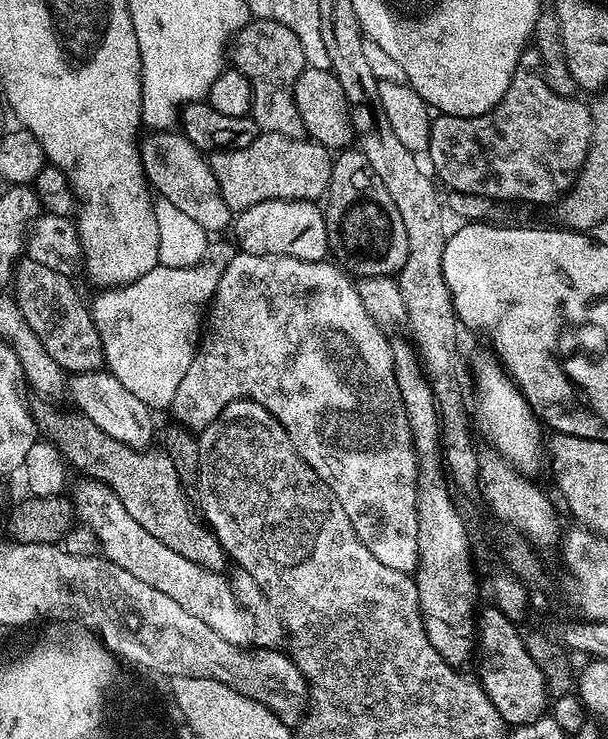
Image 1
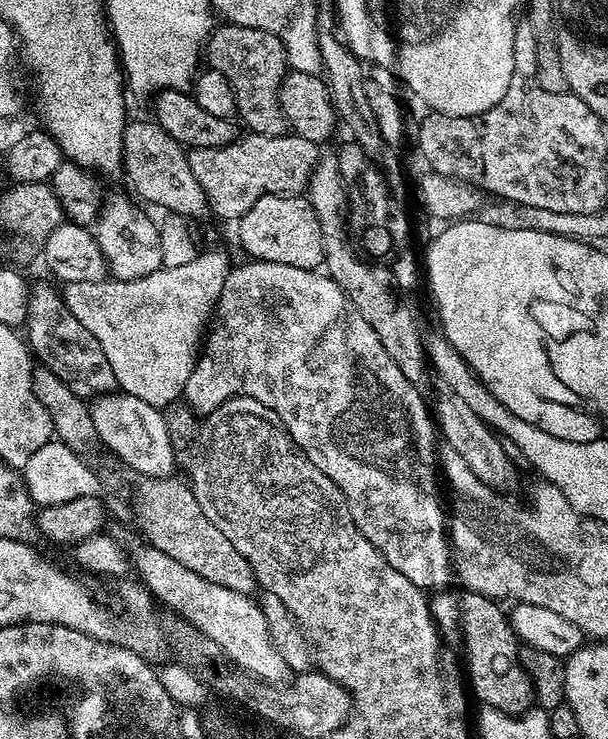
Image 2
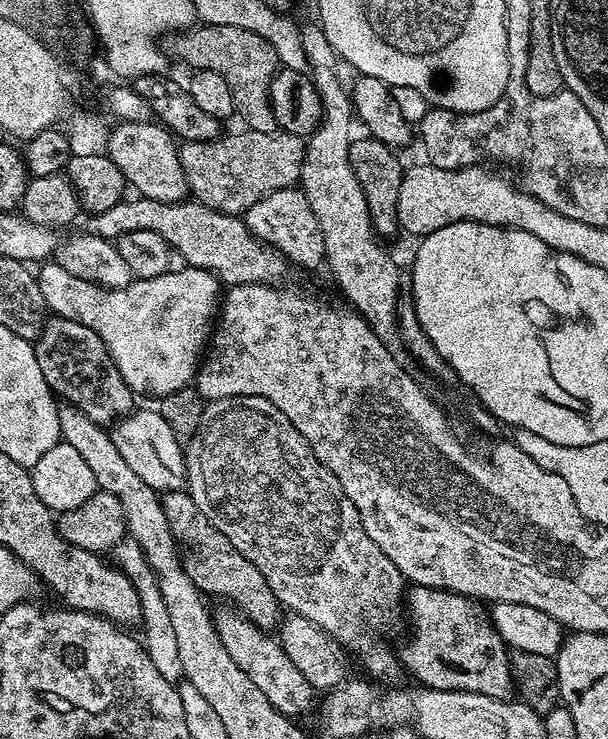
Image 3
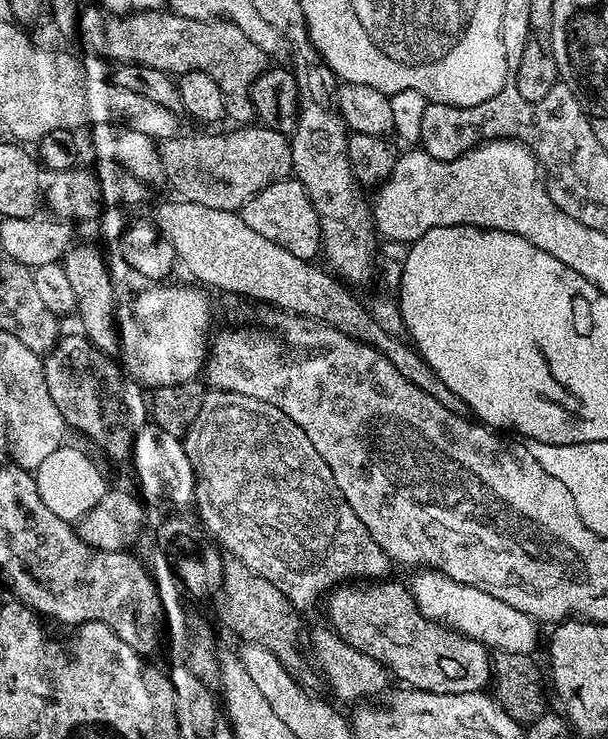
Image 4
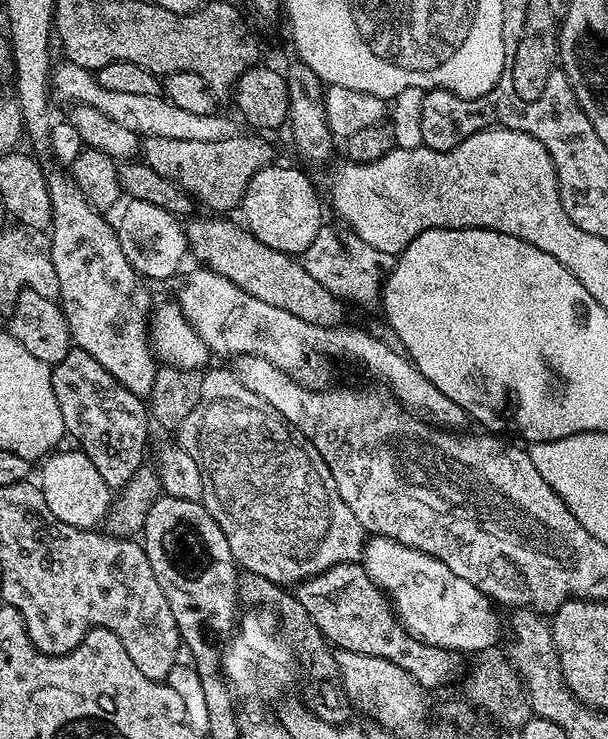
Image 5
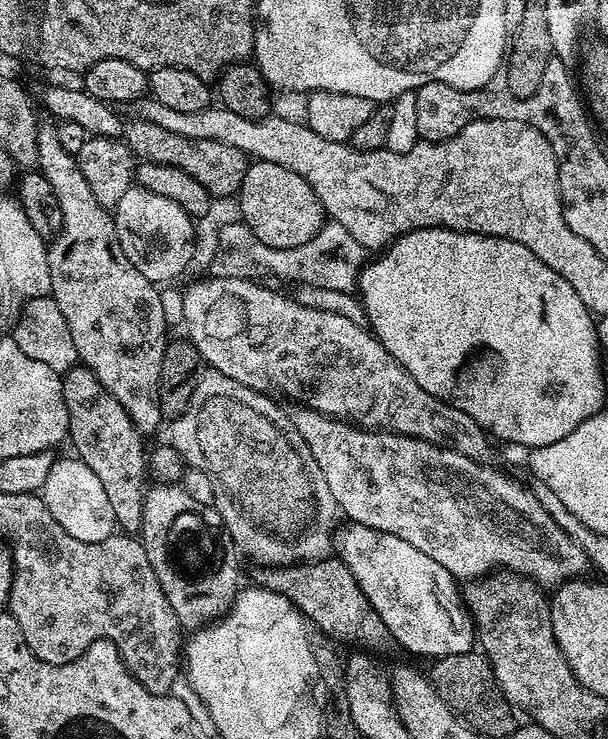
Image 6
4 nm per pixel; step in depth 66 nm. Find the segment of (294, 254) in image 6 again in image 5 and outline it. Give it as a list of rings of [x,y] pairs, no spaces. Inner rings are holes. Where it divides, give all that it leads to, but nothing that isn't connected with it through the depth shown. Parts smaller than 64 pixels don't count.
[[[324,224],[314,242],[300,254],[300,261],[308,274],[343,302],[352,302],[366,312],[379,313],[383,309],[383,283],[386,273],[396,265],[396,256],[367,245],[347,227],[336,230]]]

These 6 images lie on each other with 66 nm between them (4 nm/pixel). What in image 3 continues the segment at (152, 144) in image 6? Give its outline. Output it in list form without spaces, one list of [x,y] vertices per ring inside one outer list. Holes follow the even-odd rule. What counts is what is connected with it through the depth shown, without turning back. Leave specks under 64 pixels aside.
[[[283,130],[232,132],[210,142],[181,143],[180,161],[188,191],[197,201],[216,211],[239,217],[270,190],[300,183],[305,141]]]

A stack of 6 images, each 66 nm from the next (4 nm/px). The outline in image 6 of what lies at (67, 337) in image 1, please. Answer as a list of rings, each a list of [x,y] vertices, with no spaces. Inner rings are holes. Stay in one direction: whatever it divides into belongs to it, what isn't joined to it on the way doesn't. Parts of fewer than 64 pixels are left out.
[[[77,366],[63,373],[62,398],[66,402],[68,436],[76,447],[75,455],[94,470],[110,503],[114,508],[117,525],[121,529],[139,529],[144,523],[144,493],[146,483],[146,447],[140,441],[141,429],[130,418],[130,414],[98,382],[89,368]]]

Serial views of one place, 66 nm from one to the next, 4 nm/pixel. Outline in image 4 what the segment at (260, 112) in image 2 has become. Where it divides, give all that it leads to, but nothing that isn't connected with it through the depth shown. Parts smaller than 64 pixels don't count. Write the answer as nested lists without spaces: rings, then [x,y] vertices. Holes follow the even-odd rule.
[[[93,6],[88,8],[84,13],[81,11],[80,24],[78,20],[78,32],[80,28],[80,40],[93,52],[96,56],[109,56],[112,62],[131,62],[134,64],[145,64],[146,66],[154,66],[154,70],[162,70],[169,74],[179,74],[182,72],[201,72],[202,74],[210,74],[210,78],[214,78],[214,82],[218,82],[218,90],[222,90],[222,98],[226,98],[226,117],[229,121],[235,122],[240,126],[248,126],[256,120],[255,106],[252,104],[251,88],[254,86],[256,79],[261,76],[264,69],[269,67],[270,60],[264,55],[258,46],[254,46],[254,42],[250,42],[250,38],[246,38],[246,34],[242,34],[242,30],[238,30],[238,26],[231,24],[229,20],[191,20],[185,16],[180,16],[178,13],[171,10],[153,10],[151,12],[130,12],[127,14],[117,14],[108,12],[105,8]]]

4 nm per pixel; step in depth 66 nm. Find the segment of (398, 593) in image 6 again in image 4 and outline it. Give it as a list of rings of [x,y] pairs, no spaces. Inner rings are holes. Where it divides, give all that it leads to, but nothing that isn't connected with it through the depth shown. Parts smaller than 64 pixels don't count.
[[[420,570],[417,573],[412,584],[410,583],[410,591],[417,608],[426,619],[435,620],[446,628],[452,628],[472,640],[482,642],[489,650],[522,655],[535,653],[536,643],[540,640],[541,625],[533,616],[522,610],[514,610],[514,606],[494,598],[494,594],[486,594],[486,590],[454,582],[441,572]]]

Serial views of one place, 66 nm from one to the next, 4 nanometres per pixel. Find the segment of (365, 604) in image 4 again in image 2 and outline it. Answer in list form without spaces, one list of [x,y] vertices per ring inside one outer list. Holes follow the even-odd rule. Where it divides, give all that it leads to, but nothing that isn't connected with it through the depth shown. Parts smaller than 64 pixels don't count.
[[[440,590],[431,597],[430,607],[432,618],[436,621],[437,629],[445,641],[456,640],[461,636],[464,639],[464,668],[467,683],[481,705],[502,710],[508,716],[520,716],[534,704],[534,687],[527,669],[520,664],[517,656],[518,641],[516,631],[510,623],[510,616],[504,612],[499,603],[490,596],[483,596],[477,592],[467,590]]]

